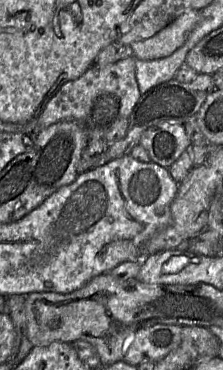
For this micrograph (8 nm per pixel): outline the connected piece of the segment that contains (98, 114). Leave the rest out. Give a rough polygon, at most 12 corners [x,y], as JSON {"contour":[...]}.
{"contour":[[134,57],[93,64],[47,99],[36,131],[104,139],[141,95]]}

